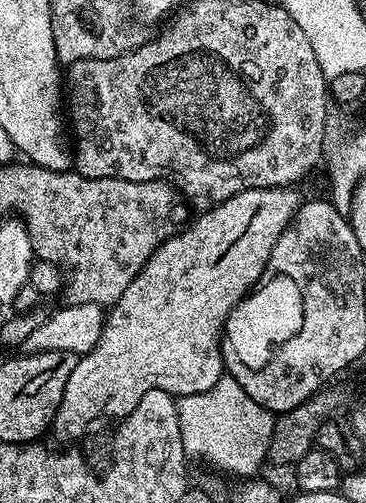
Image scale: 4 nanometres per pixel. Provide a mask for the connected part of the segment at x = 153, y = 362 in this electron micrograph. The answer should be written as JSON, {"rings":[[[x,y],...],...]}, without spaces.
{"rings":[[[295,186],[291,187],[267,187],[266,189],[246,189],[226,201],[217,203],[215,207],[205,210],[203,213],[191,220],[183,229],[173,233],[165,243],[158,248],[146,261],[146,265],[134,277],[127,286],[122,297],[110,307],[107,312],[102,337],[98,337],[98,345],[85,355],[79,356],[73,365],[73,371],[70,373],[69,381],[66,382],[66,389],[62,393],[62,401],[58,405],[56,415],[52,418],[51,434],[56,434],[60,439],[75,439],[80,441],[84,437],[84,430],[92,421],[104,419],[107,421],[123,421],[127,415],[134,413],[138,401],[146,397],[146,393],[151,391],[165,391],[167,395],[179,397],[181,395],[193,395],[194,393],[206,393],[220,376],[225,374],[224,358],[220,352],[220,340],[224,333],[224,322],[226,317],[230,317],[232,310],[248,296],[248,292],[255,288],[259,283],[266,265],[270,261],[270,253],[278,241],[278,237],[292,223],[292,218],[296,216],[296,210],[299,209],[302,202],[302,196],[296,192]]]}

